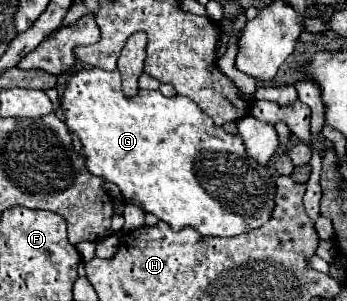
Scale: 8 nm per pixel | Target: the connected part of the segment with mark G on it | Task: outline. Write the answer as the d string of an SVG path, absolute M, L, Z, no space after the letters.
M81 68L69 74L69 80L65 84L65 92L61 94L61 106L59 106L61 114L63 114L63 122L67 124L69 132L79 136L81 144L83 144L83 154L85 154L85 166L91 174L101 176L107 182L113 182L121 188L125 202L131 204L141 204L145 212L155 214L159 220L167 222L173 230L179 230L183 226L195 226L203 236L237 236L243 234L243 230L253 230L263 226L263 222L267 222L269 214L271 214L271 206L273 206L273 196L275 196L275 182L271 178L271 170L259 166L255 160L247 158L245 148L243 148L243 140L239 136L231 136L227 134L223 128L215 128L215 124L211 122L211 118L207 118L199 106L189 100L187 96L173 96L173 98L165 98L159 90L139 90L137 96L127 98L121 92L121 84L119 84L119 72L105 72L99 68Z

